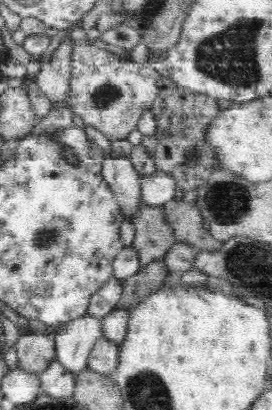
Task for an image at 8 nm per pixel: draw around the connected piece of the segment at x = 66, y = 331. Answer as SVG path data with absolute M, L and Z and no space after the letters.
M85 315L72 319L53 335L56 358L70 373L81 374L88 369L89 353L101 336L100 318Z

